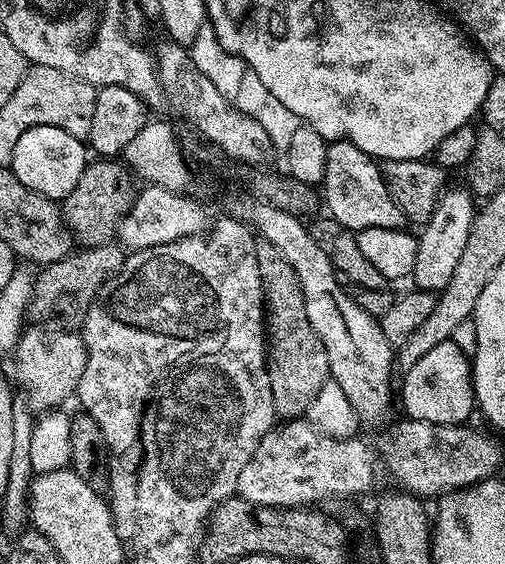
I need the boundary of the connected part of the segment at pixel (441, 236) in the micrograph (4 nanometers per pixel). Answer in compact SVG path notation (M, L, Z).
M447 187L438 198L438 204L426 224L421 225L417 233L418 249L416 250L416 266L412 273L419 289L435 294L448 286L452 274L456 274L456 266L460 262L460 254L464 254L464 245L468 243L468 234L472 230L472 222L476 215L476 200L469 187Z

